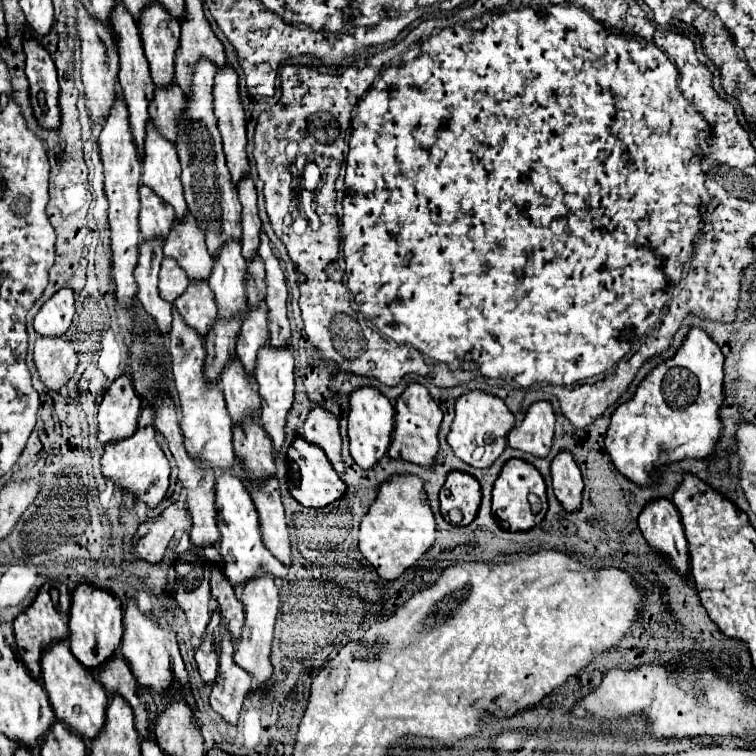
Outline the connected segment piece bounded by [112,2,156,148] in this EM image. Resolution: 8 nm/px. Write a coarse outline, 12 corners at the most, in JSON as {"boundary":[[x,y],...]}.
{"boundary":[[122,2],[112,12],[120,90],[136,148],[144,148],[150,68],[136,22]]}

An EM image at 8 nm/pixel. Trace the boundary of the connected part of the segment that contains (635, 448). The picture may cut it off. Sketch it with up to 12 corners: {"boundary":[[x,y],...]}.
{"boundary":[[692,328],[612,414],[636,486],[710,460],[724,428],[718,344]]}

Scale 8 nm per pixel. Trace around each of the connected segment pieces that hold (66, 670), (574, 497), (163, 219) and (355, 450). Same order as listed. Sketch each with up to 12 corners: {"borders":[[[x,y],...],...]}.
{"borders":[[[64,642],[42,654],[58,722],[84,740],[106,720],[108,696]],[[568,452],[552,462],[554,496],[566,512],[582,504],[582,474]],[[140,186],[142,240],[166,240],[176,220],[170,204]],[[376,388],[350,396],[354,462],[372,470],[388,452],[394,406]]]}

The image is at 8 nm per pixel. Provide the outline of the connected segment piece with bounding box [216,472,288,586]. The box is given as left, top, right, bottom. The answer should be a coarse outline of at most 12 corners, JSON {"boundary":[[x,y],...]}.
{"boundary":[[230,472],[216,482],[220,556],[232,586],[288,570]]}

